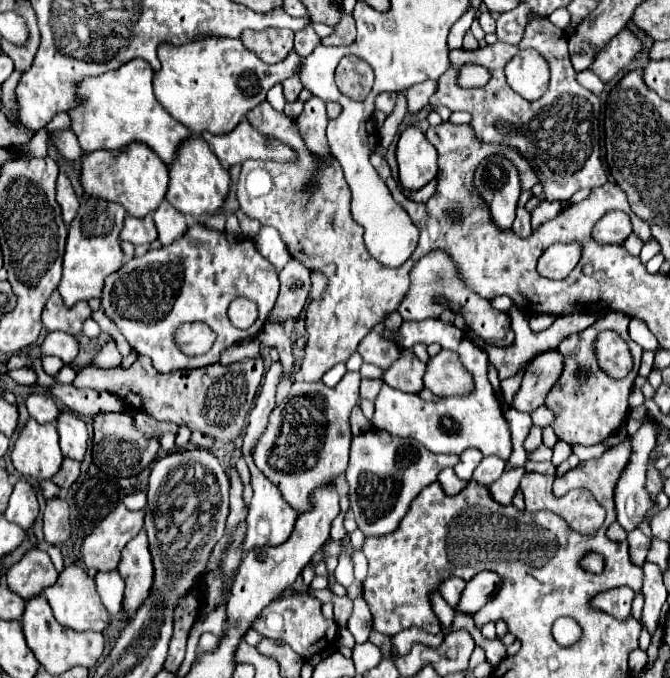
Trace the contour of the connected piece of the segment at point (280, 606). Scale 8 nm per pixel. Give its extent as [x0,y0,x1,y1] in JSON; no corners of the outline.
[253,591,337,659]

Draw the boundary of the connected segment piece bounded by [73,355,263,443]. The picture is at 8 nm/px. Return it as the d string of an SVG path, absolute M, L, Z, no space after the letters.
M139 355L131 367L103 369L103 367L89 365L77 373L77 379L73 381L73 385L97 389L97 391L105 389L105 391L117 395L123 405L129 405L131 409L137 409L137 411L145 411L151 417L155 417L157 421L171 421L177 425L187 425L191 431L201 431L203 435L215 439L215 443L229 443L229 441L237 439L243 431L245 417L247 417L249 409L253 407L257 387L261 385L261 377L263 377L263 357L261 355L255 359L231 363L227 367L223 367L221 363L215 363L215 365L207 365L201 369L179 369L179 371L171 371L171 373L159 373L153 367L153 363L149 361L149 357Z

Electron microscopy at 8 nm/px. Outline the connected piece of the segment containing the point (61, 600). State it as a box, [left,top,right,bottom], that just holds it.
[45,565,109,631]

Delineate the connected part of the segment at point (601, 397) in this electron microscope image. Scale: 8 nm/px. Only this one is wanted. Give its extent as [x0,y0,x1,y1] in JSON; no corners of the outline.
[545,311,643,445]

